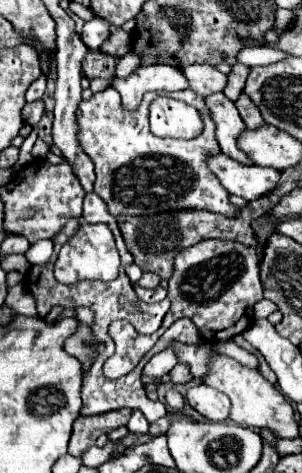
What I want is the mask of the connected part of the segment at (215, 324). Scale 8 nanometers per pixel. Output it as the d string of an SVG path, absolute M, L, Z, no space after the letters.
M202 240L200 244L178 252L174 274L168 280L168 294L172 296L172 306L164 316L162 330L166 330L174 320L186 316L198 326L204 340L230 340L252 324L252 306L262 300L258 256L250 246L240 242Z

